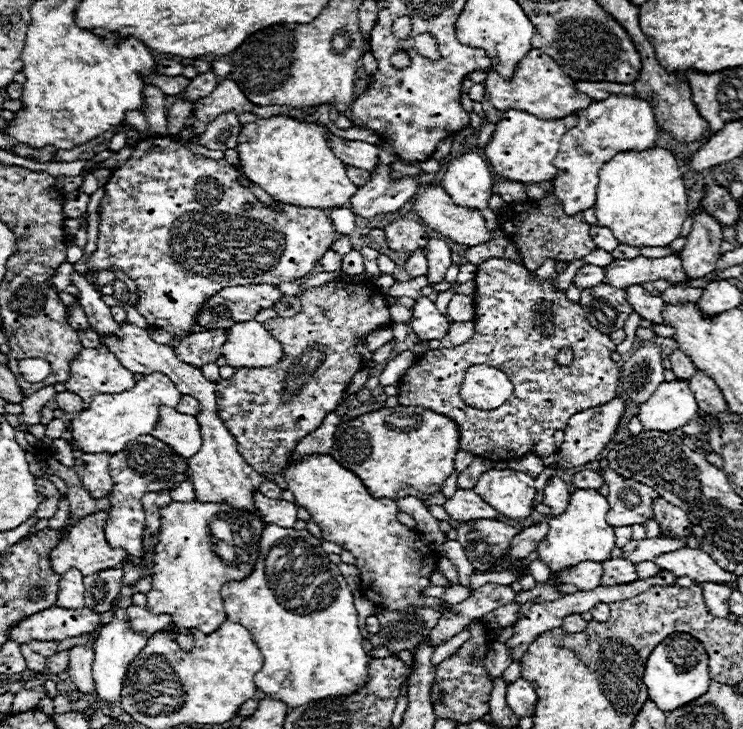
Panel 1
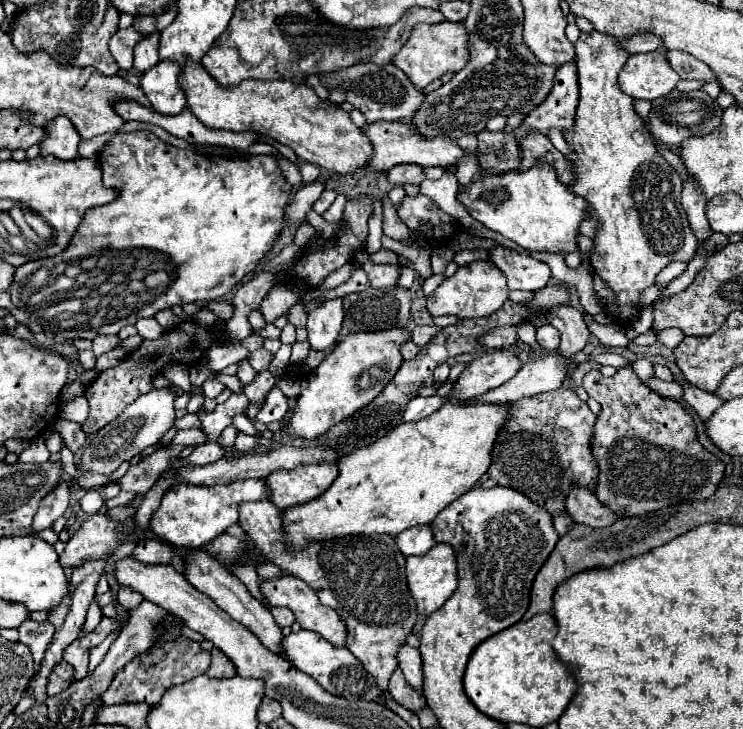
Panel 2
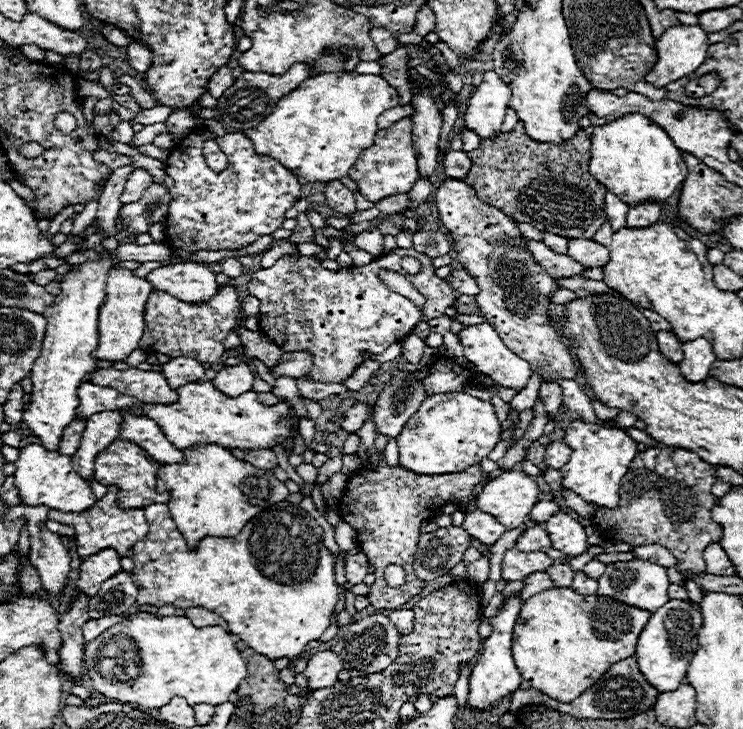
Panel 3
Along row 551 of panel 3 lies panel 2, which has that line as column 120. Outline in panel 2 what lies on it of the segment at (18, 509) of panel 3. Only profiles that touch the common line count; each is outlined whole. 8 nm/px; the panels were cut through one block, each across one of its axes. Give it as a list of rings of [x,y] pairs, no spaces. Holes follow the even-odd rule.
[[[132,26],[126,30],[118,30],[112,38],[110,38],[110,54],[114,56],[114,60],[118,62],[118,66],[122,70],[132,68],[132,60],[134,60],[134,46],[146,38],[146,34],[140,34],[138,30],[134,30]]]

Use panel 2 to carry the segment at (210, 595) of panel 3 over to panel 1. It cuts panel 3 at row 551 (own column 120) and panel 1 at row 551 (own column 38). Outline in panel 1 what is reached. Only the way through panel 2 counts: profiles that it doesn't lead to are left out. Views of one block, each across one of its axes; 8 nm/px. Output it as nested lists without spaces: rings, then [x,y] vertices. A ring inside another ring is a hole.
[[[266,524],[260,540],[260,556],[252,574],[244,580],[228,582],[222,586],[220,594],[226,618],[246,626],[264,656],[264,666],[254,676],[254,682],[266,696],[286,702],[288,708],[296,708],[322,698],[350,694],[366,684],[370,658],[362,646],[354,596],[338,566],[330,560],[330,554],[322,550],[320,538],[316,538],[312,532]]]

